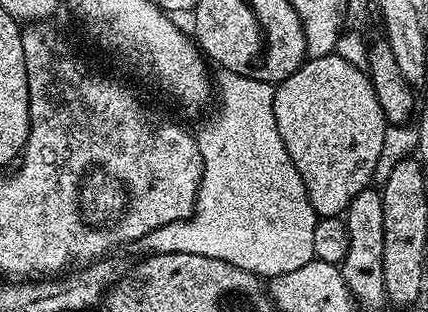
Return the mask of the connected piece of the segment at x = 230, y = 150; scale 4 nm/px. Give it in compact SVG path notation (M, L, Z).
M228 70L219 74L217 78L217 98L219 94L219 111L204 124L195 134L195 143L199 145L199 151L203 157L203 179L199 185L199 195L195 201L195 211L191 213L190 218L182 218L176 222L165 224L149 232L144 238L140 238L137 246L143 249L143 252L153 254L172 254L173 252L189 252L197 256L213 256L217 260L225 260L242 270L248 270L254 274L270 280L281 276L285 272L293 272L305 264L309 264L315 258L315 249L313 248L313 232L317 215L313 204L309 204L309 196L305 192L305 184L301 180L301 172L297 172L297 164L293 164L293 156L289 156L289 151L285 148L285 140L281 140L281 132L277 132L277 120L273 117L273 96L275 95L275 86L270 82L261 80L249 80L249 76L237 76Z

